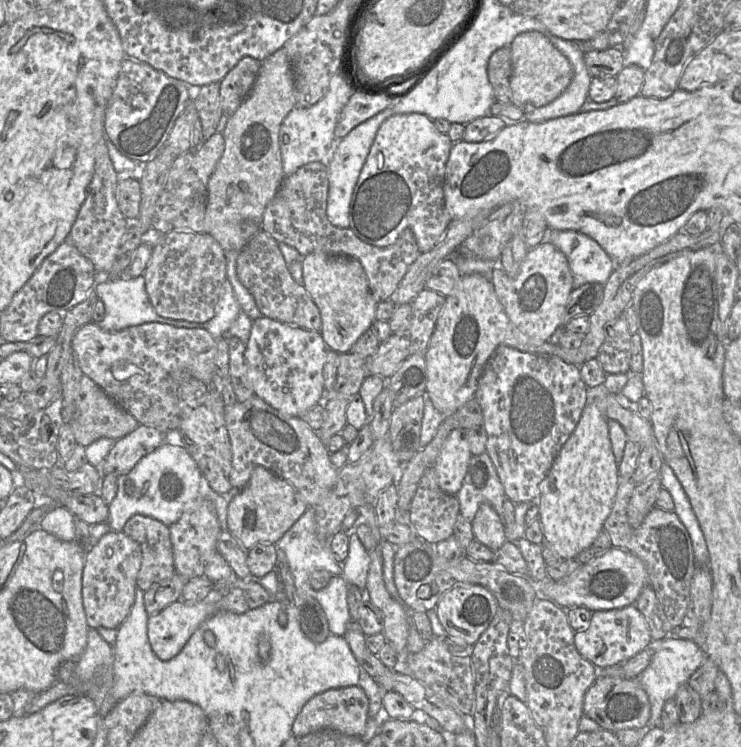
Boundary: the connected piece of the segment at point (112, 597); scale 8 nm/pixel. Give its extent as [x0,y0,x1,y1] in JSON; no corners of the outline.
[82,530,141,629]

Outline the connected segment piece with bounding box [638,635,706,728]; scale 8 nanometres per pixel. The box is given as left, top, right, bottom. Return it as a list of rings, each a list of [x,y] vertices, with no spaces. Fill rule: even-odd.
[[[669,635],[661,641],[652,642],[657,642],[657,646],[655,647],[651,662],[648,667],[638,676],[638,681],[648,696],[651,708],[650,718],[646,728],[661,726],[661,712],[664,703],[668,699],[675,698],[676,691],[679,686],[687,683],[692,674],[702,665],[706,659],[706,655],[703,653],[701,648],[692,640],[681,639],[677,636]]]

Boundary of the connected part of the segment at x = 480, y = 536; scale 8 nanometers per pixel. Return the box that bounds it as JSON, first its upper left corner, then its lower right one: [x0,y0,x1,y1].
[472,503,506,552]

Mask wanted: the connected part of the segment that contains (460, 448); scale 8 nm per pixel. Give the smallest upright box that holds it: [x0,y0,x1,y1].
[434,427,472,495]

